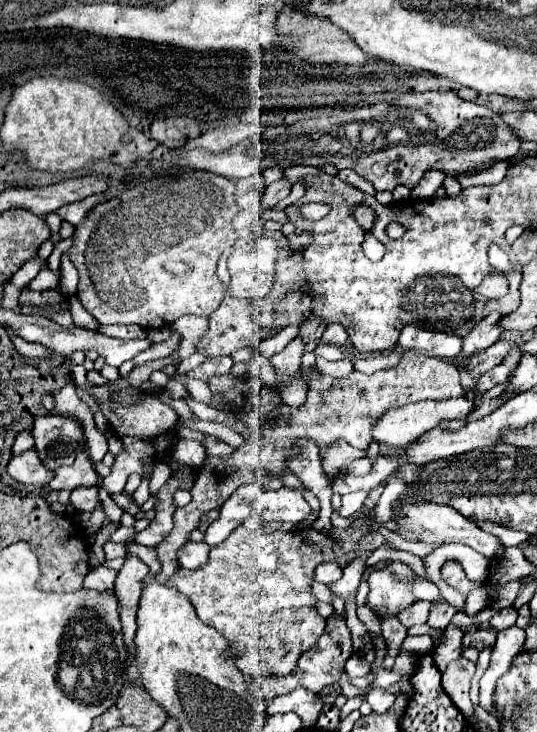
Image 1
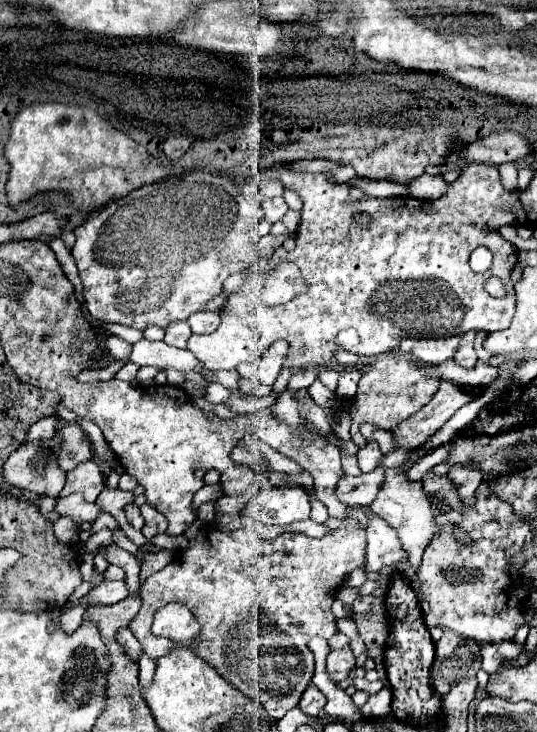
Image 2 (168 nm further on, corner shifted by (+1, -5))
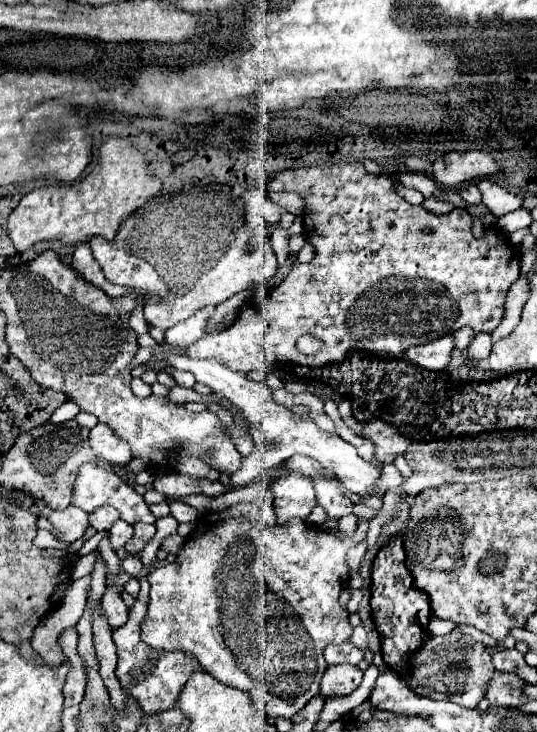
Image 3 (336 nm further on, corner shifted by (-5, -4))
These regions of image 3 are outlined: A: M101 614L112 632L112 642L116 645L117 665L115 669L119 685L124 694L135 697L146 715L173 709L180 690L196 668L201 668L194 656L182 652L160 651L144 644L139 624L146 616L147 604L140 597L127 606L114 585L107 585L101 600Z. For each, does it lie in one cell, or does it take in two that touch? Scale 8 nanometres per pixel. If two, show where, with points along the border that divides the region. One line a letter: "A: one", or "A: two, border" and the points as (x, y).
A: two, border (129, 606), (125, 622), (113, 631)

